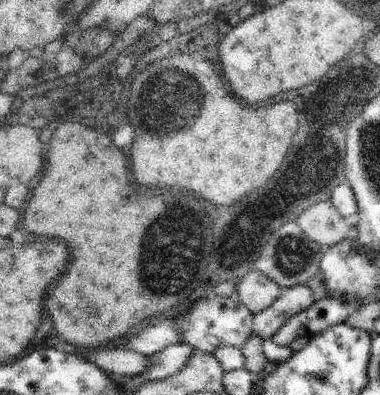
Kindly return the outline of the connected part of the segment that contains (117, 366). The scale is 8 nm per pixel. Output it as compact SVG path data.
M112 349L112 351L94 351L94 353L86 353L86 359L94 365L98 365L102 371L106 371L108 375L114 377L128 377L134 379L138 375L142 375L144 371L150 369L150 361L152 357L142 355L138 351L130 351L130 349Z

